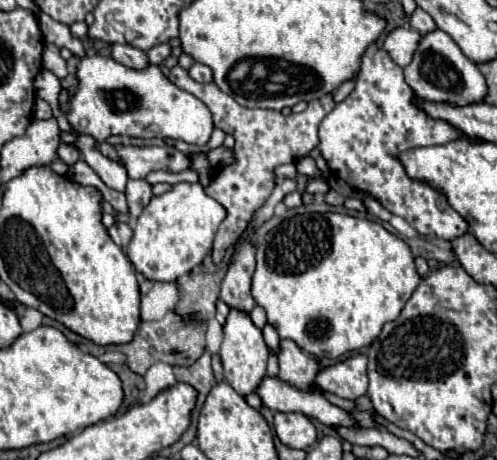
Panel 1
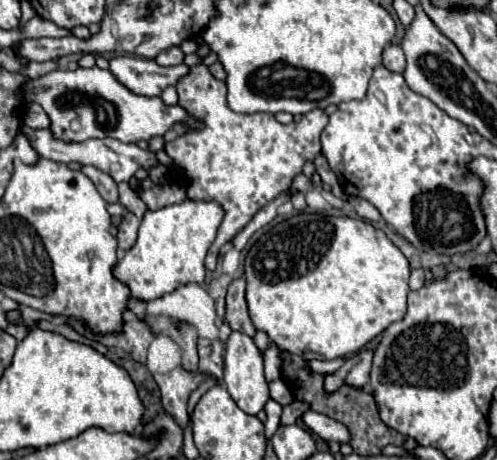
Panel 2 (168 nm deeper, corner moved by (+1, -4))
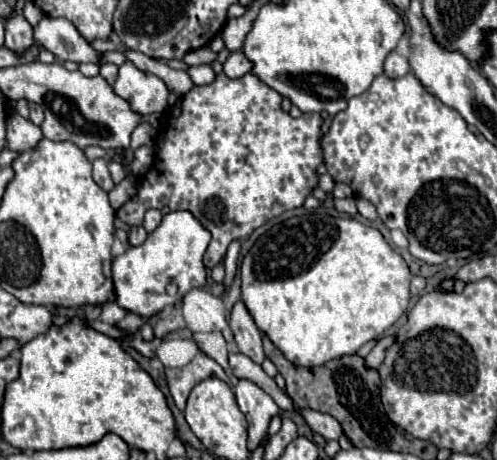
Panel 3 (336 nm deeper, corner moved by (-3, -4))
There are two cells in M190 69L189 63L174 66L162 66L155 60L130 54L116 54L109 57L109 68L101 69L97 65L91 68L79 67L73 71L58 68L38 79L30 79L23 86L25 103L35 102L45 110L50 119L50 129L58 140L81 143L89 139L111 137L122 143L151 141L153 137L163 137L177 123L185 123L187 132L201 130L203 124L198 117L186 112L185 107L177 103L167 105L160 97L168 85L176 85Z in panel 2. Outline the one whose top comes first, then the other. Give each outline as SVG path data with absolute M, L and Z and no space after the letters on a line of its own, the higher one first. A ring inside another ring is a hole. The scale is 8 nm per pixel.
M130 54L109 57L109 71L125 87L142 96L161 96L168 85L176 85L190 69L189 63L162 66L155 60Z
M97 65L91 68L79 67L73 71L58 68L38 79L30 79L23 86L25 103L35 102L45 110L50 119L50 129L58 140L81 143L89 139L105 139L111 137L122 143L139 143L151 141L153 137L163 137L177 123L185 123L187 132L201 130L203 124L198 117L186 112L185 107L177 103L167 105L160 96L142 96L127 89L115 78L109 69L101 69Z

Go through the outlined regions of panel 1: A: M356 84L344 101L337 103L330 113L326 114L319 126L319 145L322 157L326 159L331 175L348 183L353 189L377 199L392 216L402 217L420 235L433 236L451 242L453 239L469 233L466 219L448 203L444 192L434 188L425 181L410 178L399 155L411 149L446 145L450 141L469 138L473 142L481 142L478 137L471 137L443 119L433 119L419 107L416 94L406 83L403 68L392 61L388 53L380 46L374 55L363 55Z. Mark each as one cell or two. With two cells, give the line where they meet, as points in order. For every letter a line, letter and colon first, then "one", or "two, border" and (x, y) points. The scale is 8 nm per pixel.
A: one

